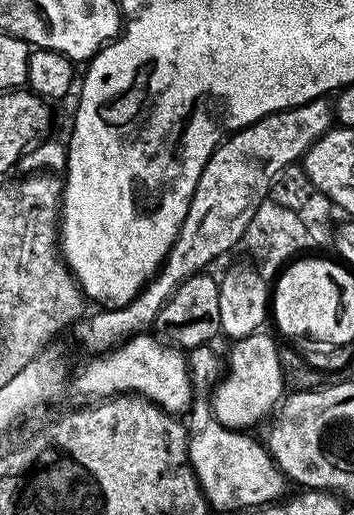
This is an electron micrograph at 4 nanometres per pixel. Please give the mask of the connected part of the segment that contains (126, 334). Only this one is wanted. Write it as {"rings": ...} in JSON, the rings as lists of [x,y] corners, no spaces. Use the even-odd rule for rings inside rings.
{"rings":[[[323,97],[313,99],[310,103],[293,107],[287,111],[277,111],[275,115],[264,117],[247,127],[241,127],[229,137],[223,138],[200,173],[200,181],[190,198],[188,213],[184,217],[182,228],[178,231],[172,249],[166,254],[166,260],[159,267],[157,276],[142,288],[140,294],[127,307],[98,309],[95,310],[96,313],[91,319],[89,317],[83,318],[76,327],[78,329],[78,339],[82,342],[83,347],[90,350],[90,353],[113,351],[119,343],[126,342],[130,336],[141,335],[147,329],[153,328],[154,318],[157,317],[160,309],[170,300],[172,293],[180,284],[192,275],[205,272],[209,268],[206,266],[213,259],[228,254],[238,242],[243,242],[247,238],[246,231],[249,222],[252,221],[256,209],[260,208],[261,203],[268,199],[270,187],[274,184],[274,179],[280,173],[280,169],[284,169],[290,163],[299,162],[302,156],[310,150],[310,146],[325,131],[335,126],[335,123],[335,108],[329,98]]]}

